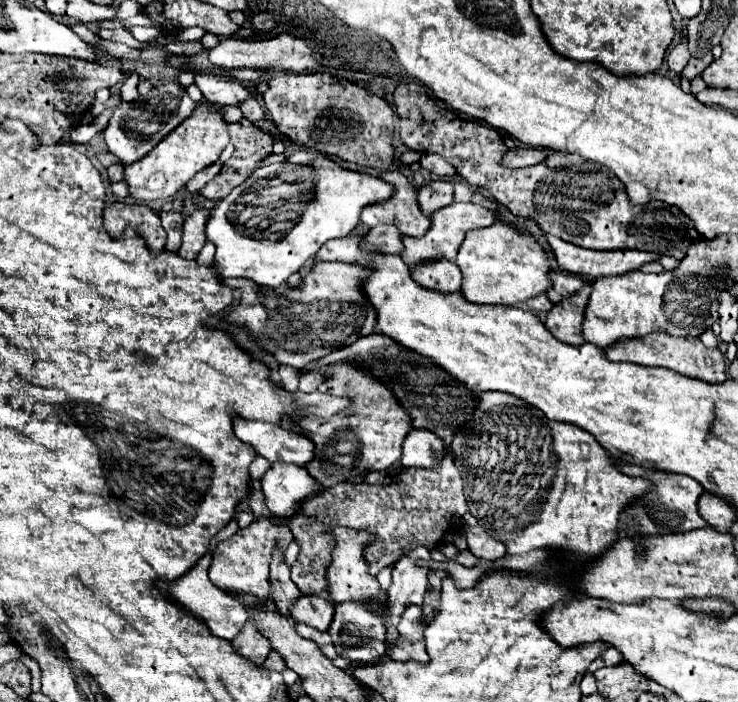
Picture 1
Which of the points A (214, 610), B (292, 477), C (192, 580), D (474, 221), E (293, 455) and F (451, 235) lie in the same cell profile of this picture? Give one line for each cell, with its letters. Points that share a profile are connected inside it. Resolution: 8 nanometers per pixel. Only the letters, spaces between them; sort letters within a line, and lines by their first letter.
A C
B
D F
E

